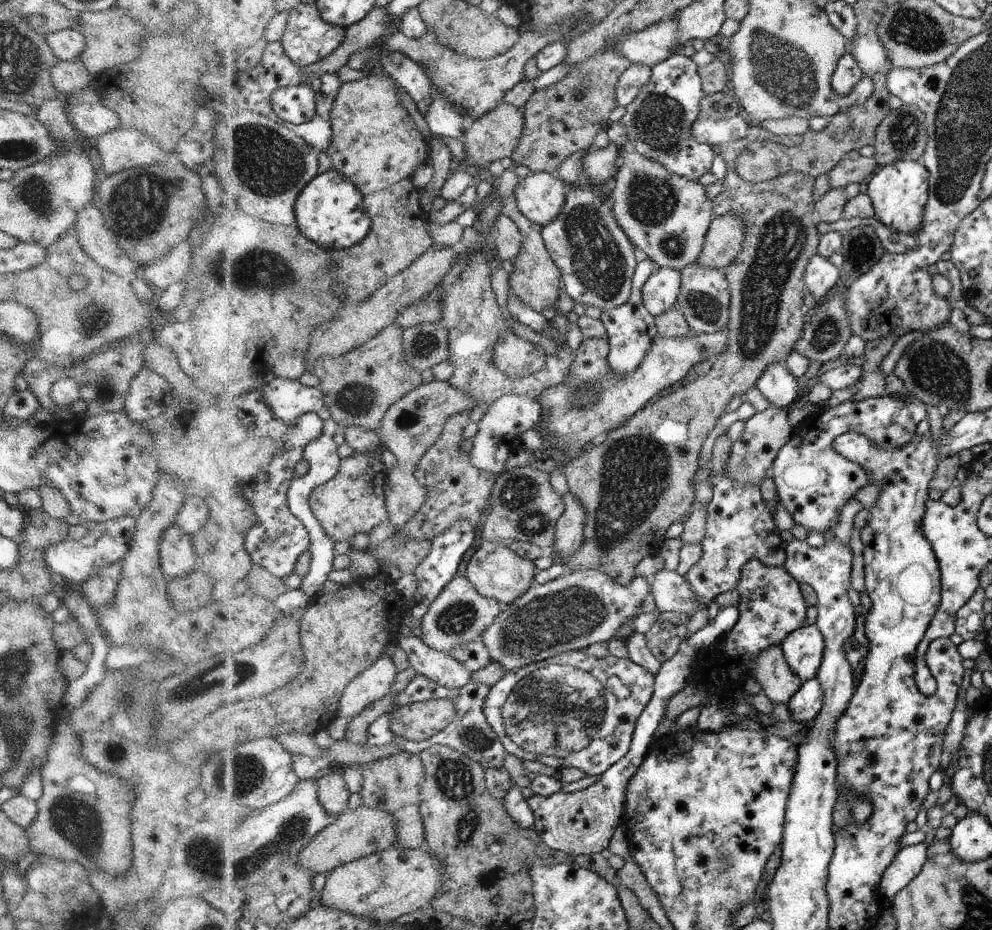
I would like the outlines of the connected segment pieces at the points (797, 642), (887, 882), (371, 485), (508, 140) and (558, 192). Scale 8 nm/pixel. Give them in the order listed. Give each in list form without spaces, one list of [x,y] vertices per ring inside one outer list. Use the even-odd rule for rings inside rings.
[[[816,623],[797,628],[780,644],[792,672],[803,682],[814,679],[822,666],[826,641]]]
[[[930,828],[925,834],[924,842],[900,850],[882,875],[878,892],[884,895],[888,902],[922,870],[926,862],[928,844],[933,842],[936,829]]]
[[[384,445],[368,452],[355,452],[342,462],[340,472],[330,482],[322,484],[312,494],[312,510],[336,542],[348,541],[358,533],[372,532],[376,526],[391,521],[387,507],[386,478],[389,472],[382,459]]]
[[[506,102],[498,104],[486,116],[470,122],[463,139],[467,155],[463,165],[478,168],[478,166],[489,166],[496,160],[509,161],[515,148],[520,146],[525,123],[526,115],[522,110]]]
[[[530,172],[515,186],[516,206],[530,222],[540,227],[559,217],[568,187],[555,174]]]

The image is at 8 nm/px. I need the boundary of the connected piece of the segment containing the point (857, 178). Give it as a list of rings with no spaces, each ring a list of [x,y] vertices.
[[[874,155],[854,160],[844,157],[830,173],[830,188],[845,188],[848,184],[862,184],[878,169]]]

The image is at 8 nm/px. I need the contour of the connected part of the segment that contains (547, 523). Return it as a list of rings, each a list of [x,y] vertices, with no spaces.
[[[515,467],[503,470],[491,488],[489,514],[482,528],[482,539],[488,542],[530,542],[538,548],[551,547],[557,539],[558,522],[564,502],[550,486],[550,474],[537,468]]]

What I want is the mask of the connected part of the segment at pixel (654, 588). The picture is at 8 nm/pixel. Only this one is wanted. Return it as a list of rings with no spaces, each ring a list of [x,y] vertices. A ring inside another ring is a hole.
[[[664,568],[655,575],[655,580],[651,584],[651,593],[654,602],[660,612],[681,612],[689,616],[695,614],[699,609],[708,608],[708,604],[700,604],[695,607],[694,592],[688,586],[686,578],[676,570]]]

